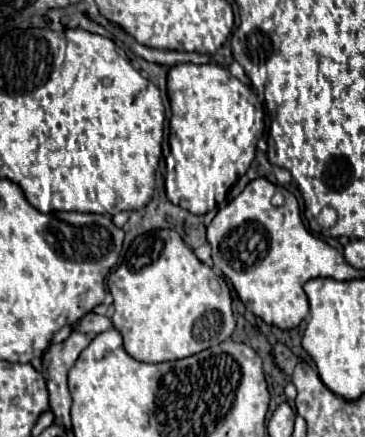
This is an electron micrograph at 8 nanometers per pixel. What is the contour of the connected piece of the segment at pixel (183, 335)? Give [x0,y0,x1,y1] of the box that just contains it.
[108,230,236,362]

